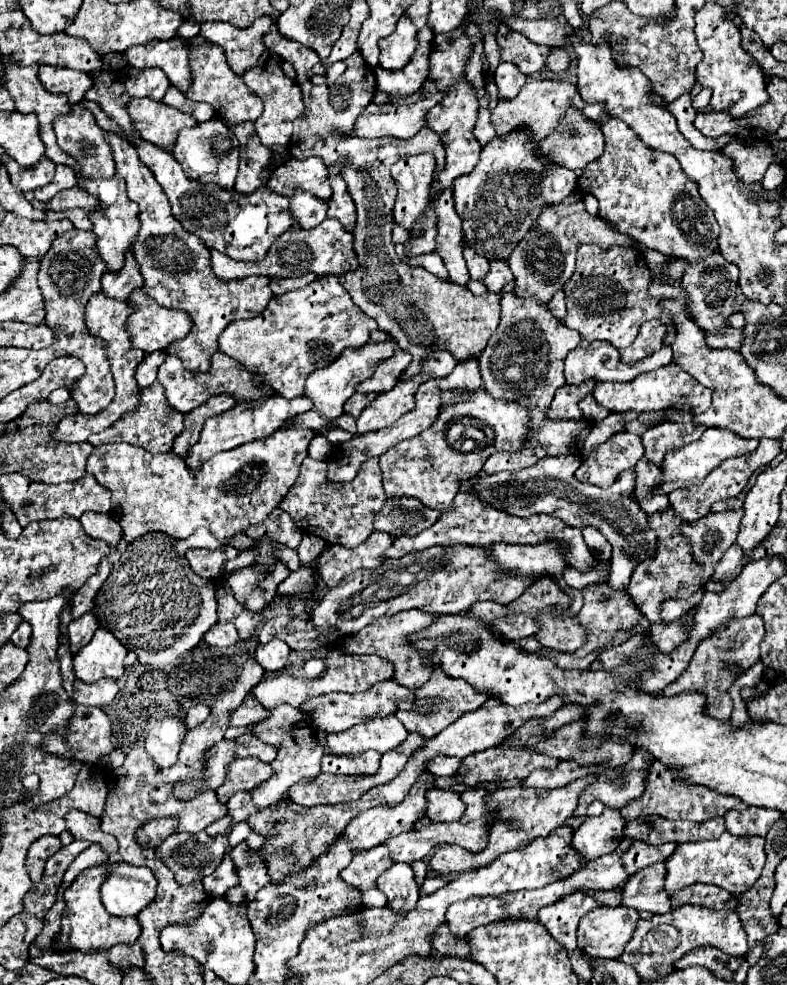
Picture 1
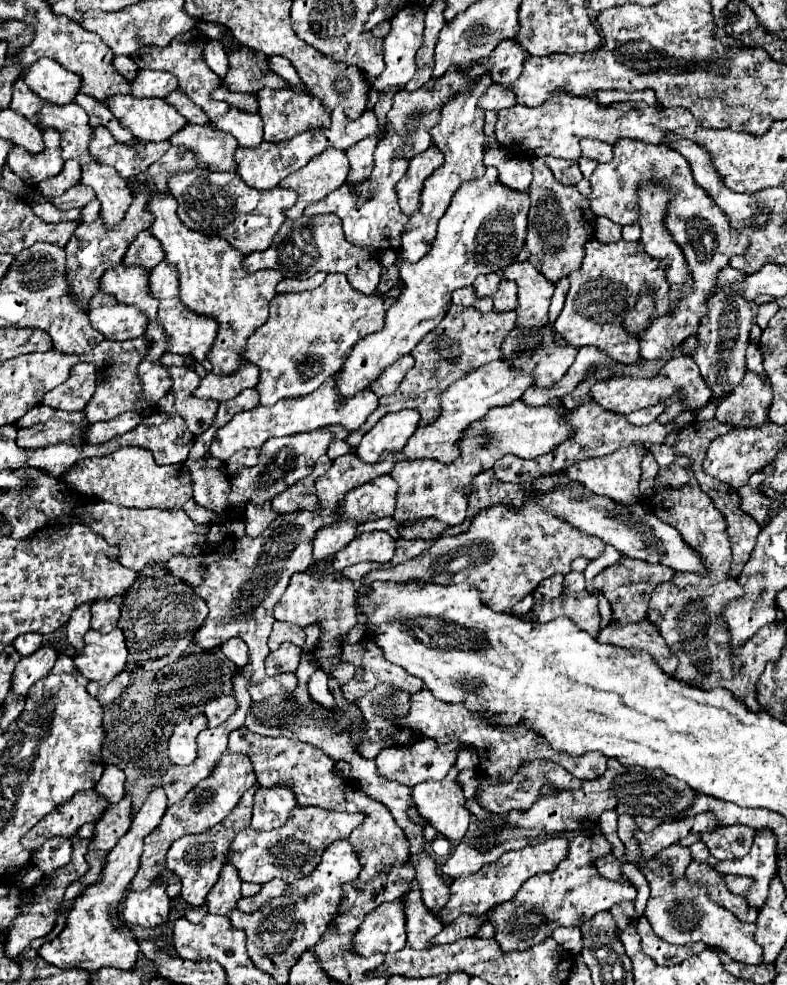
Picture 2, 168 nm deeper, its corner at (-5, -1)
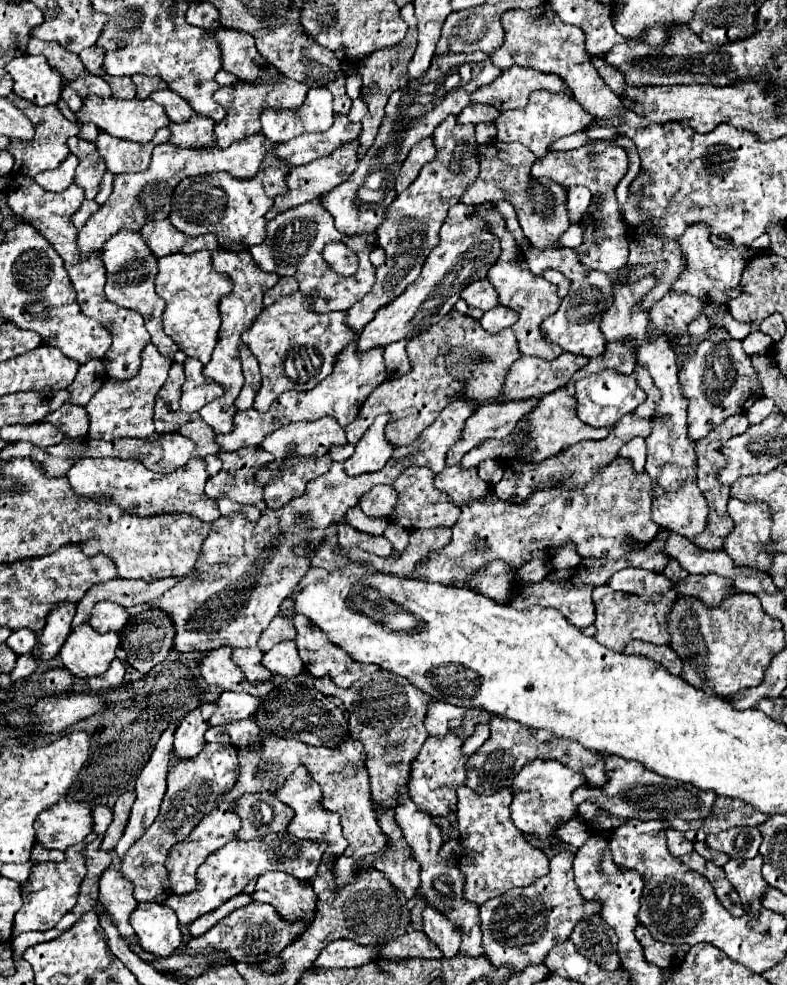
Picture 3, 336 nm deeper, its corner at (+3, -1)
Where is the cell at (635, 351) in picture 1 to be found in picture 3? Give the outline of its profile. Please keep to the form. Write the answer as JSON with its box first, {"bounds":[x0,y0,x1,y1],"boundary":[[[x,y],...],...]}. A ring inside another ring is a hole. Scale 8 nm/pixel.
{"bounds":[672,222,750,340],"boundary":[[[696,222],[686,228],[686,232],[680,236],[680,250],[686,262],[686,270],[680,272],[678,280],[672,284],[672,292],[680,294],[690,294],[696,296],[702,304],[700,314],[692,320],[690,324],[690,338],[698,340],[700,336],[708,334],[712,328],[722,326],[730,332],[732,338],[744,340],[750,334],[750,324],[748,322],[738,322],[732,318],[728,310],[728,290],[736,288],[740,284],[740,274],[746,266],[746,258],[750,254],[750,248],[744,246],[734,246],[732,250],[722,250],[710,242],[710,228],[704,222]],[[722,310],[722,312],[720,312]]]}

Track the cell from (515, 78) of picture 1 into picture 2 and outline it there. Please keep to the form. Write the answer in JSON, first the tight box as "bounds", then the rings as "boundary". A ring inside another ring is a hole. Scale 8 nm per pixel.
{"bounds":[478,86,516,110],"boundary":[[[490,86],[484,94],[484,98],[480,98],[478,102],[482,106],[482,110],[502,110],[502,108],[510,108],[516,104],[516,98],[510,90],[502,88],[502,86]]]}

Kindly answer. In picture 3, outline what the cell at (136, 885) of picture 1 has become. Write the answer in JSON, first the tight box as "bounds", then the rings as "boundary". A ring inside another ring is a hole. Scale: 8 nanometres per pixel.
{"bounds":[130,902,182,956],"boundary":[[[140,902],[130,914],[130,924],[140,938],[140,946],[156,956],[170,956],[182,942],[174,910],[158,902]]]}

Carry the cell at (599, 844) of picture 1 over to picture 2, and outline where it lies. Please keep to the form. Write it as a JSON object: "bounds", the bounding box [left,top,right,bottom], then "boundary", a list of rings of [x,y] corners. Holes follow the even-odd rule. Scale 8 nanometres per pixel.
{"bounds":[488,826,636,952],"boundary":[[[594,826],[572,838],[568,856],[564,858],[564,862],[560,862],[560,866],[554,872],[532,876],[528,882],[520,886],[516,898],[492,906],[488,912],[488,920],[494,926],[494,940],[498,942],[500,950],[504,952],[528,950],[544,942],[544,938],[550,938],[554,928],[558,926],[580,926],[594,914],[606,912],[618,902],[634,900],[636,888],[626,886],[626,882],[620,884],[606,880],[592,866],[592,858],[600,858],[610,850],[612,846]]]}

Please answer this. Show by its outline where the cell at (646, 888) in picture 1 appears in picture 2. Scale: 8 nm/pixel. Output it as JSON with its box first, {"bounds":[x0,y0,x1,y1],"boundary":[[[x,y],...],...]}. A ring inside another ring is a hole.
{"bounds":[656,844,692,878],"boundary":[[[672,844],[668,848],[664,848],[660,854],[656,854],[662,862],[666,862],[672,870],[672,874],[676,878],[680,878],[680,874],[686,872],[688,864],[692,862],[692,854],[690,854],[690,848],[686,846],[680,846],[680,844]]]}

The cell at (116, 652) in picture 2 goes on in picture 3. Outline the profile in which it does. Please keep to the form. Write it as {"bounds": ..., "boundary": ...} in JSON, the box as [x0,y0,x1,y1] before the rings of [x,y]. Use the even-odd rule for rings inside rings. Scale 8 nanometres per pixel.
{"bounds":[60,624,120,678],"boundary":[[[80,624],[66,638],[60,650],[60,658],[64,666],[78,678],[100,676],[108,670],[118,646],[120,636],[116,632],[96,634],[92,626]]]}

